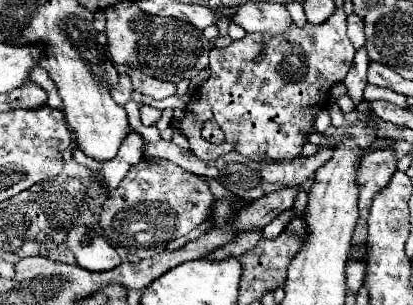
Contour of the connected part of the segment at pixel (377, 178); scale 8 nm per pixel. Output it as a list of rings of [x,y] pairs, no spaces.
[[[395,146],[375,148],[373,152],[367,152],[361,160],[359,172],[357,172],[357,184],[359,184],[359,220],[351,242],[351,252],[355,246],[363,244],[367,240],[367,212],[371,208],[371,200],[379,188],[385,188],[387,180],[397,170],[397,158],[395,158]]]

